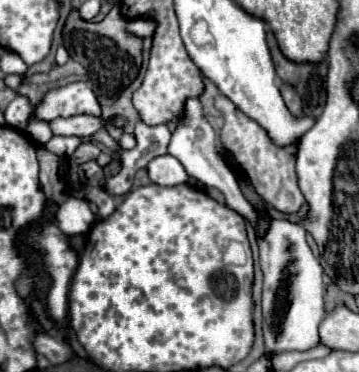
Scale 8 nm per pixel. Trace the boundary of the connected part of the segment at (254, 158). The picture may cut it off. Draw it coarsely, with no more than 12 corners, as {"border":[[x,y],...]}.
{"border":[[225,95],[221,141],[277,211],[297,213],[297,145],[279,147]]}

